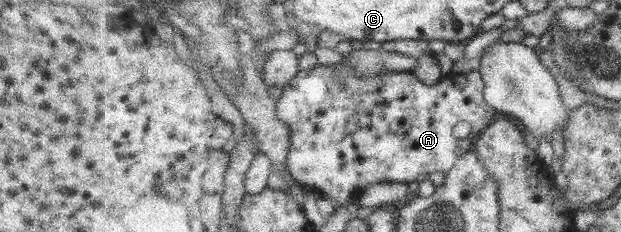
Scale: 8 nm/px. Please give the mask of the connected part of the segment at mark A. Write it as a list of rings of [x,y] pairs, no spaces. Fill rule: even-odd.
[[[317,64],[312,69],[300,71],[300,73],[285,86],[283,95],[278,99],[277,114],[278,119],[284,122],[285,126],[290,127],[292,132],[292,145],[290,145],[290,154],[287,158],[288,170],[291,176],[299,184],[307,186],[316,194],[336,200],[340,208],[342,208],[346,202],[358,199],[365,188],[372,186],[372,184],[380,184],[380,182],[409,183],[416,182],[423,174],[432,174],[432,172],[443,172],[443,174],[446,174],[451,168],[454,168],[456,162],[458,162],[466,152],[473,150],[476,140],[480,138],[482,132],[496,121],[496,114],[498,114],[498,112],[487,103],[487,99],[485,98],[485,82],[479,70],[460,77],[447,74],[440,79],[439,83],[429,85],[428,83],[422,82],[414,72],[384,70],[380,75],[358,77],[358,75],[356,75],[356,69],[354,69],[354,67],[349,67],[346,68],[346,82],[344,82],[343,86],[338,84],[338,81],[334,80],[334,71],[336,71],[334,65],[332,65],[332,67],[326,67],[320,64]],[[350,118],[358,118],[360,124],[357,124],[358,130],[348,134],[346,124],[348,124]],[[458,122],[469,123],[472,127],[470,134],[464,139],[454,136],[454,126],[456,126]]]

